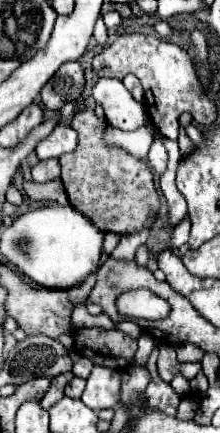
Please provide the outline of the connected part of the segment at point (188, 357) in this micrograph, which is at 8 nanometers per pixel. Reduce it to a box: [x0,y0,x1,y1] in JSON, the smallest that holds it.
[174,343,204,362]

